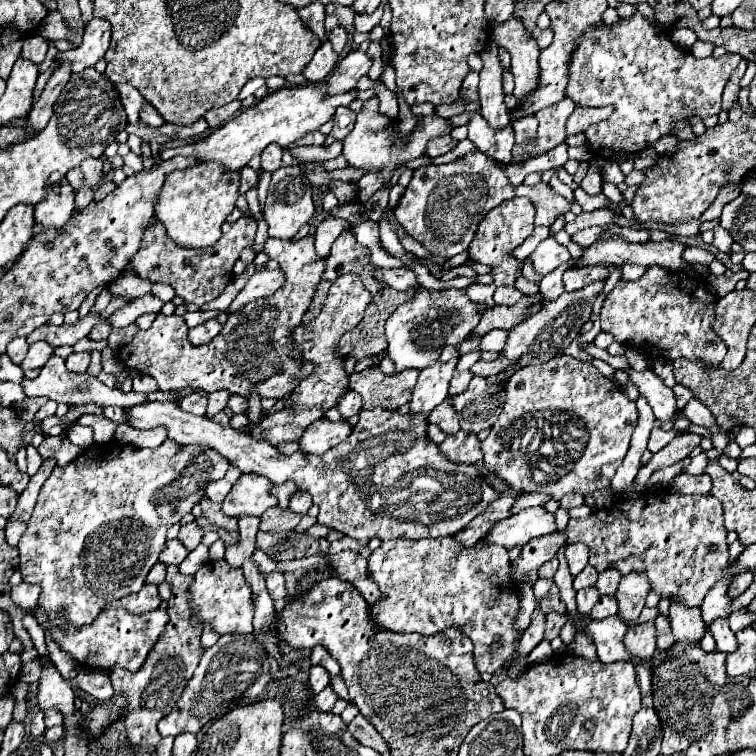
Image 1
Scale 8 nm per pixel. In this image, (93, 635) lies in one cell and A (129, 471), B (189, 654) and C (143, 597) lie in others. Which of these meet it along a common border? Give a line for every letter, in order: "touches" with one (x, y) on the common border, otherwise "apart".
A: touches (68, 626)
B: touches (147, 653)
C: touches (131, 612)

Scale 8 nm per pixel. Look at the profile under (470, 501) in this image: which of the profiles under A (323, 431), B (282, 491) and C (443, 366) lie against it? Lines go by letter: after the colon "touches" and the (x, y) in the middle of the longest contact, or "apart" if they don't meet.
A: touches (326, 450)
B: touches (286, 482)
C: touches (418, 414)

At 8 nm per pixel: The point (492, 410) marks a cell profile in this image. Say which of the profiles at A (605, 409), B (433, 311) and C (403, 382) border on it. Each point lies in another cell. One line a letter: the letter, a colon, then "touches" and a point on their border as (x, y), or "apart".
A: touches (501, 405)
B: apart
C: apart

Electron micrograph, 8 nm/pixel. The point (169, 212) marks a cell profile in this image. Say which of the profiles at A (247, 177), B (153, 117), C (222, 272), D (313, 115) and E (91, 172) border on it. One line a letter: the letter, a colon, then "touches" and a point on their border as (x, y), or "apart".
A: touches (239, 182)
B: apart
C: touches (184, 246)
D: touches (219, 164)
E: apart

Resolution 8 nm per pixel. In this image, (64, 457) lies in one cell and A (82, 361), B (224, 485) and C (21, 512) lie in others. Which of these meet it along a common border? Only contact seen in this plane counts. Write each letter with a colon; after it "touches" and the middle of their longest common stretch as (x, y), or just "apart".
A: apart
B: apart
C: touches (51, 459)

